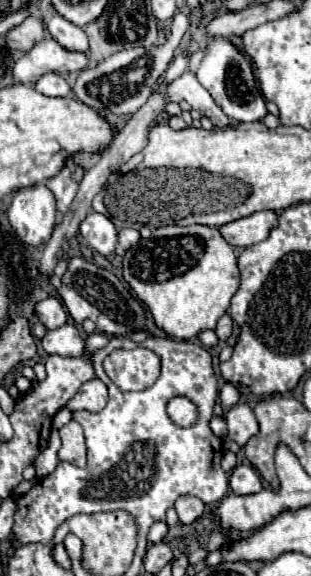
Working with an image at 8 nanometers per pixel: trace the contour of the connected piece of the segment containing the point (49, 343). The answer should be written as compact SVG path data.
M65 323L59 329L47 331L47 335L41 339L43 349L49 355L63 355L63 357L73 357L83 351L83 339L81 333L75 325Z

